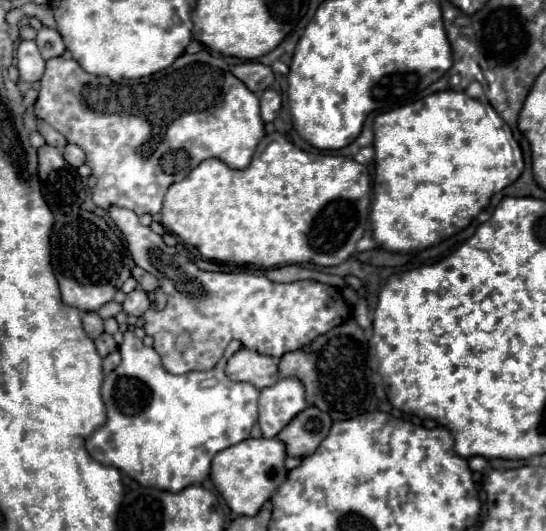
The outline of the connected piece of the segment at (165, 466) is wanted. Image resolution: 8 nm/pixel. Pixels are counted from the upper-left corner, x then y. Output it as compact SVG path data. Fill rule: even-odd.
M126 331L126 333L124 333L124 343L120 345L122 361L120 361L120 365L104 379L104 385L102 385L102 399L104 399L104 405L106 405L106 411L108 411L108 421L106 421L100 429L96 429L96 431L86 439L86 449L88 449L90 457L94 457L94 459L96 459L98 463L102 463L102 465L112 465L112 467L116 467L116 469L128 473L130 477L134 477L134 479L136 479L140 485L144 485L144 487L155 487L163 491L181 491L185 487L188 487L188 485L192 485L192 483L202 483L202 481L208 477L208 473L210 473L212 457L214 457L218 451L222 451L222 449L226 449L226 447L230 447L230 445L236 445L236 443L248 439L248 437L250 437L250 429L252 429L252 425L254 425L256 419L258 419L258 395L260 395L260 391L258 391L256 387L252 387L250 383L236 383L236 381L230 381L230 379L226 377L226 373L224 373L224 367L226 367L228 357L230 357L232 353L236 353L240 347L242 347L240 341L232 341L232 343L228 345L226 353L222 355L222 359L218 361L218 365L216 365L212 371L192 371L192 373L184 373L184 375L172 375L172 373L168 373L168 371L162 367L162 361L160 361L158 353L156 353L152 347L146 347L146 345L142 343L142 339L138 339L132 331Z

